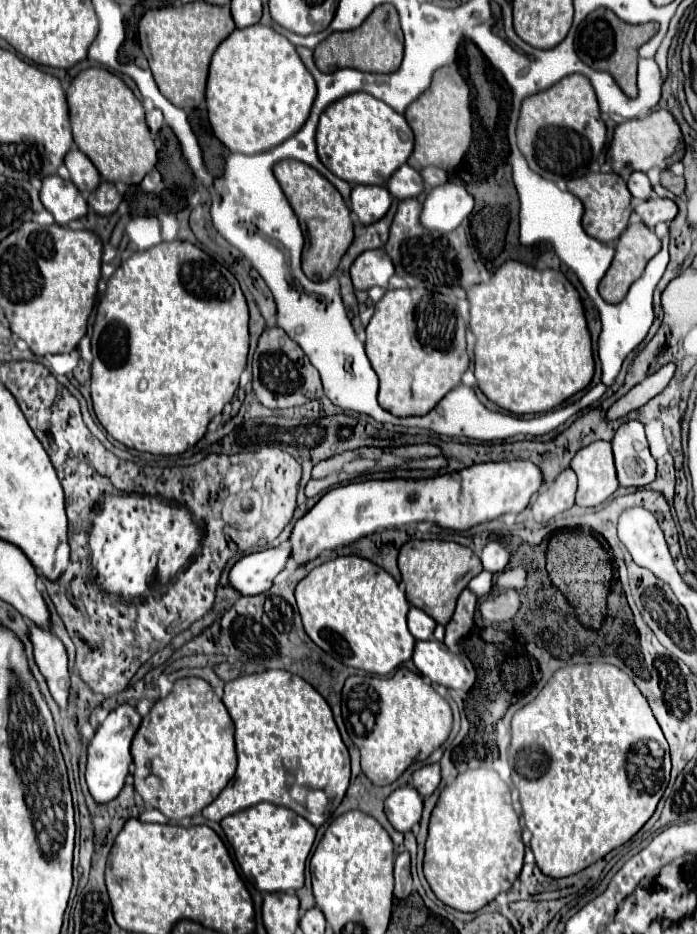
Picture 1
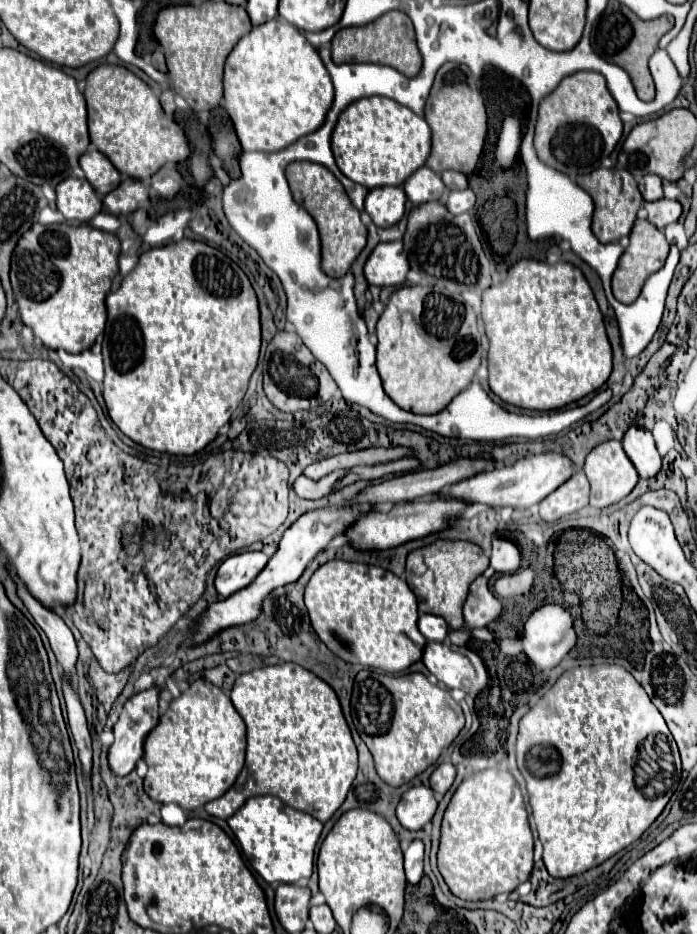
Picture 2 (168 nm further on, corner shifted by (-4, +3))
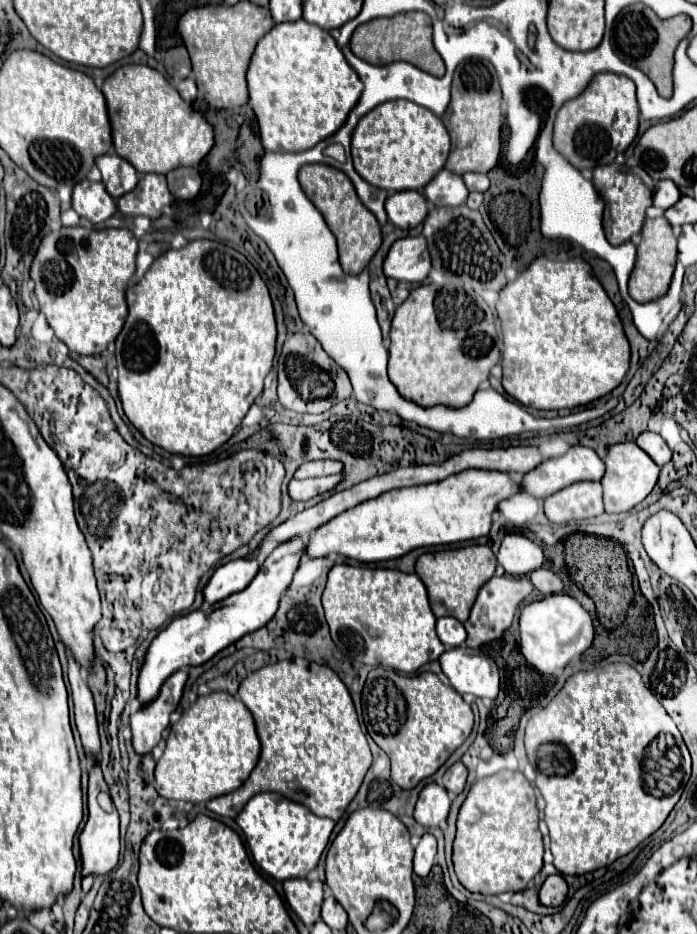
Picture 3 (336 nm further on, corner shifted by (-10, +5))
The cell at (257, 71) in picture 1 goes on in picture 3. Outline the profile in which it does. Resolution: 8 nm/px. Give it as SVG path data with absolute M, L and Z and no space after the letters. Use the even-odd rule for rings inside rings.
M305 20L275 24L255 46L255 52L247 66L247 90L249 90L249 106L255 112L259 124L261 144L267 152L303 152L313 148L317 142L331 136L339 126L343 126L343 118L347 118L347 110L355 106L359 100L359 78L345 62L341 50L335 46L335 40L329 32L321 30L315 24Z

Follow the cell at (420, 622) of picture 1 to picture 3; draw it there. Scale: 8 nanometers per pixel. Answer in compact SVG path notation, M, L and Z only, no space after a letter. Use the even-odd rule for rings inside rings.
M445 616L445 618L437 618L437 636L445 646L453 648L465 642L467 632L459 620Z

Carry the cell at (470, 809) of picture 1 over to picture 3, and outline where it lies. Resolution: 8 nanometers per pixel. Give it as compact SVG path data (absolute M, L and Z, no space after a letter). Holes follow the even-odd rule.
M501 770L477 780L457 816L453 868L459 882L477 894L519 892L543 866L543 836L535 808L535 790L521 772Z

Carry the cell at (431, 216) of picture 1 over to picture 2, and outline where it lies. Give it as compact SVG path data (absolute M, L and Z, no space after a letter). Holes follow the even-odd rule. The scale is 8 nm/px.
M467 188L467 190L455 190L449 194L447 198L447 208L451 214L461 214L471 210L475 204L475 194Z

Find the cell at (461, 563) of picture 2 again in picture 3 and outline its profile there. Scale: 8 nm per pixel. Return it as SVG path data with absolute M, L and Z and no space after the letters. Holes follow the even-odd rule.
M473 544L465 548L455 550L439 550L439 552L427 552L417 558L415 574L421 578L421 582L427 588L429 604L433 614L439 616L453 616L459 622L465 622L469 618L469 610L477 598L479 588L493 576L497 566L495 554L489 546Z

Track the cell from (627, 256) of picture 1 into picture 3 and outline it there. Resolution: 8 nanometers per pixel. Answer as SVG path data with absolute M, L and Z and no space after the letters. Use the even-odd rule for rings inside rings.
M647 218L641 230L641 244L637 246L637 262L629 278L629 296L635 302L649 302L659 298L671 282L673 270L675 270L675 258L677 258L677 238L671 232L671 226L665 218Z

